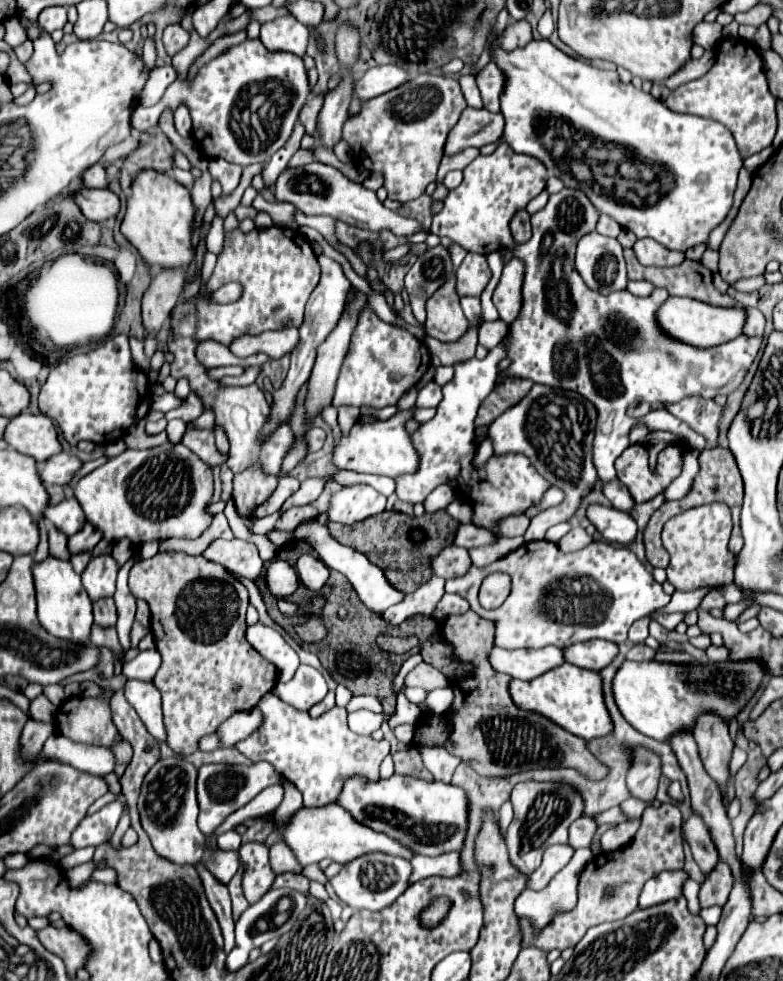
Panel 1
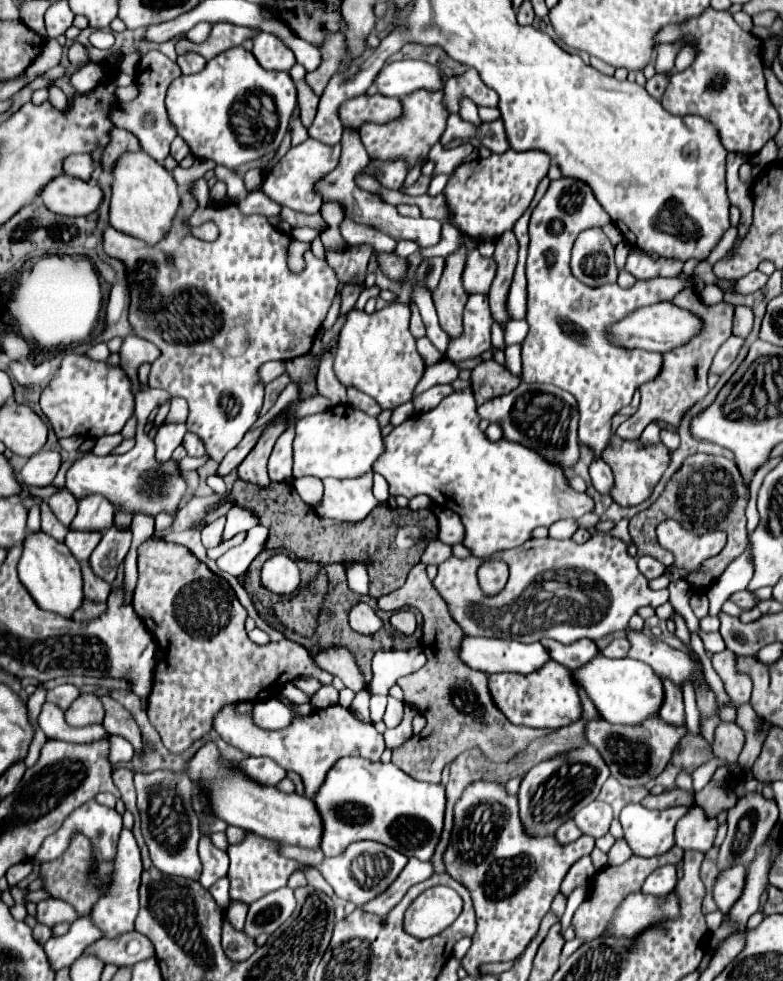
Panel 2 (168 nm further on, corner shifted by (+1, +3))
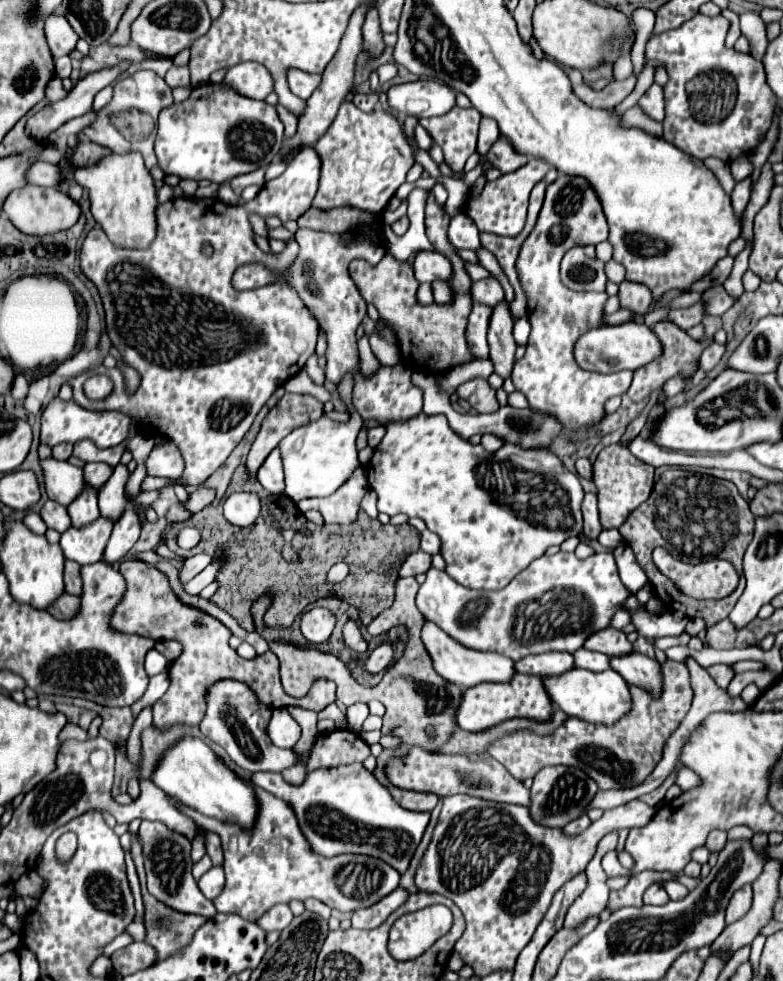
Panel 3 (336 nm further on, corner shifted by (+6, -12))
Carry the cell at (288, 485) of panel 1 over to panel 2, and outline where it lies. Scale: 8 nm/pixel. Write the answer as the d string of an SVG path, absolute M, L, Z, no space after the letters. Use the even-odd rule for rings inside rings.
M232 507L226 515L226 527L224 527L224 533L222 533L222 541L228 541L236 533L252 529L254 525L258 525L258 521L248 513L248 509L242 511L242 507Z

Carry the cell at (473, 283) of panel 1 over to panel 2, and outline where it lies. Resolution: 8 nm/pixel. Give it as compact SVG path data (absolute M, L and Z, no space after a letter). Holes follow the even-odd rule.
M478 249L470 251L466 269L464 269L464 277L462 277L464 289L468 293L488 293L494 281L494 273L496 273L494 259L484 259L478 253Z

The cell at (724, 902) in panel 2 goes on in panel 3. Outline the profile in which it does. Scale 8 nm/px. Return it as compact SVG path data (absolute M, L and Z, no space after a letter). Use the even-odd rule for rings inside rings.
M745 884L741 890L737 890L731 900L729 900L729 906L725 910L725 921L729 925L745 916L751 908L751 884Z

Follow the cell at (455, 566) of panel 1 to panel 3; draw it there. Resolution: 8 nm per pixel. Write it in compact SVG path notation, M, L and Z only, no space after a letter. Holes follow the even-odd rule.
M413 552L405 564L399 570L399 576L417 576L417 574L425 574L431 568L431 556L425 552Z

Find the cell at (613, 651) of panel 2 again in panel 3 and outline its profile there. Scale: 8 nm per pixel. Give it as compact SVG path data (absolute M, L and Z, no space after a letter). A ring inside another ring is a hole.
M581 648L573 656L575 656L575 666L577 668L587 668L591 672L603 672L603 670L611 668L609 656L605 656L601 652L593 652L593 650Z

